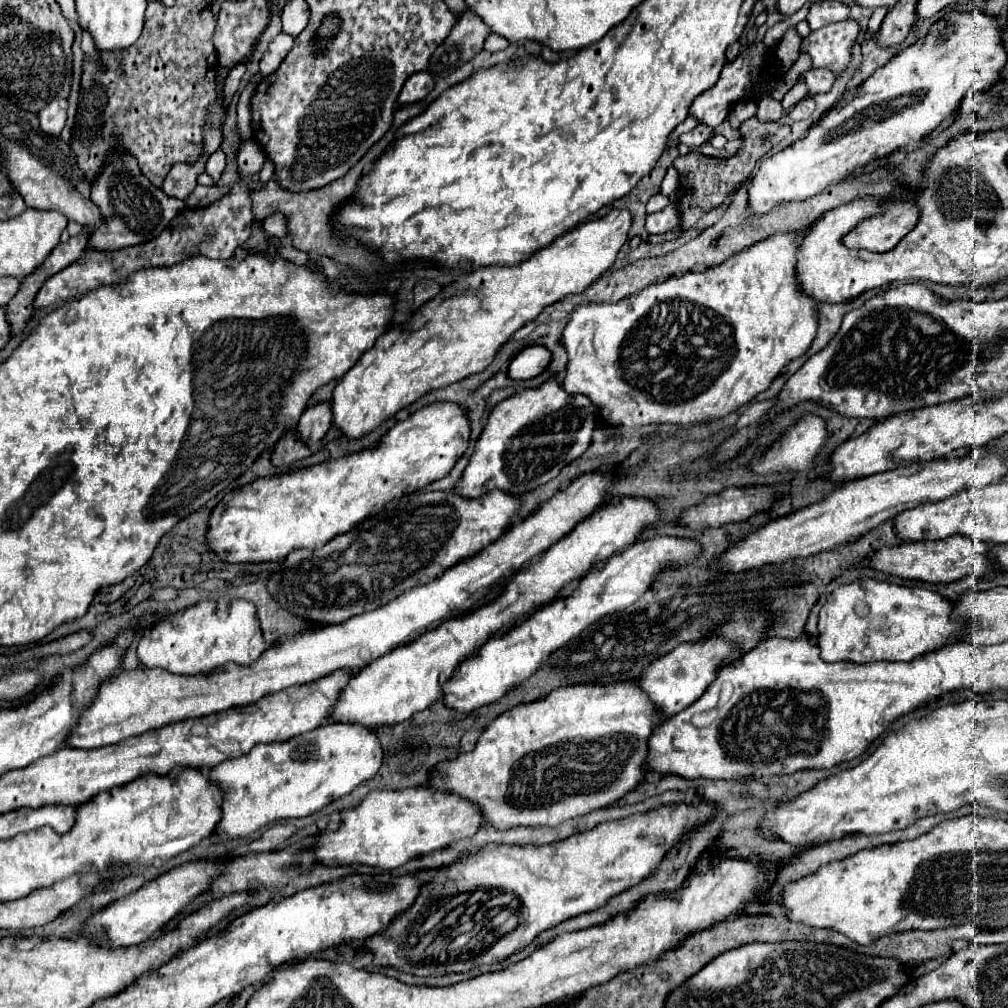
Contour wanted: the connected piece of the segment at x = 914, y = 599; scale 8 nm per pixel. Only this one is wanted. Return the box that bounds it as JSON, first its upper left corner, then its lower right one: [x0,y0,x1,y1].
[819,577,959,663]

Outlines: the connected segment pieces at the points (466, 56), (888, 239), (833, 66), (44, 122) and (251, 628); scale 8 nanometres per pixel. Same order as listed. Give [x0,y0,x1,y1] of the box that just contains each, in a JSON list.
[[427,9,491,77],[843,203,919,253],[799,19,861,77],[37,99,67,135],[137,599,267,675]]

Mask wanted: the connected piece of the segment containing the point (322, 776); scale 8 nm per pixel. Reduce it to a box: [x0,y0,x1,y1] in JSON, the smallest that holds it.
[209,723,383,839]

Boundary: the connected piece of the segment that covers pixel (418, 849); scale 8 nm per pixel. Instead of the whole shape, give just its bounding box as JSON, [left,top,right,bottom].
[299,787,483,871]

